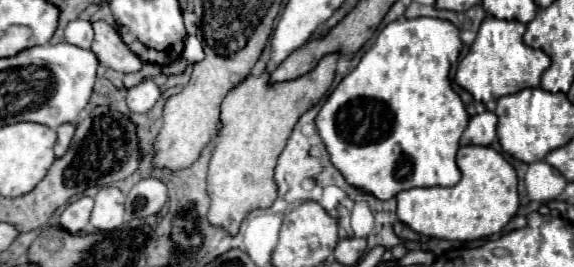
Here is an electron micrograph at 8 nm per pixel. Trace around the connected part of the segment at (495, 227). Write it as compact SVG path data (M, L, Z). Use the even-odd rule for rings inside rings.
M461 146L457 152L457 166L461 170L461 180L455 186L443 188L411 188L397 194L397 216L403 224L407 224L417 234L429 238L443 238L443 240L477 240L491 234L501 232L509 220L517 214L519 208L519 194L517 194L517 174L513 166L491 146Z

